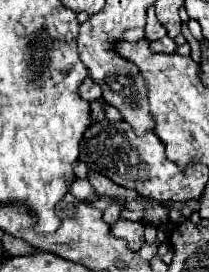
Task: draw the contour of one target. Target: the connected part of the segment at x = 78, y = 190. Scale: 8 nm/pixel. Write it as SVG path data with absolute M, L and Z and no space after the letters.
M75 179L69 191L71 191L77 199L81 199L81 201L87 201L89 197L97 195L97 193L95 193L95 189L91 189L91 183L89 183L87 179Z

